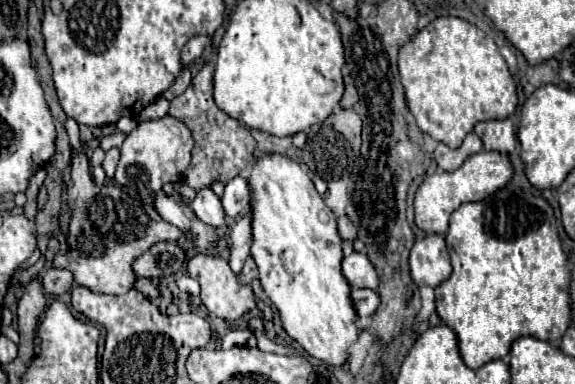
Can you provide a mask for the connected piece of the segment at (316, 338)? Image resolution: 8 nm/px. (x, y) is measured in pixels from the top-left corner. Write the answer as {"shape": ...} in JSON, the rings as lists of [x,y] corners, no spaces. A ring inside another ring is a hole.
{"shape":[[[280,153],[260,155],[250,165],[248,187],[252,197],[250,255],[258,265],[264,293],[276,305],[282,327],[294,341],[312,357],[340,367],[360,329],[354,323],[350,285],[340,273],[342,239],[334,213],[324,205],[304,167]]]}

